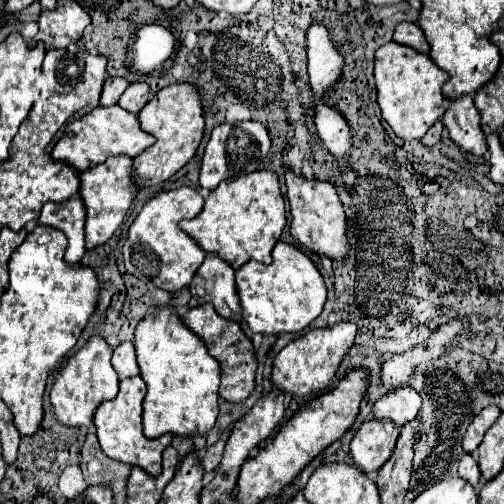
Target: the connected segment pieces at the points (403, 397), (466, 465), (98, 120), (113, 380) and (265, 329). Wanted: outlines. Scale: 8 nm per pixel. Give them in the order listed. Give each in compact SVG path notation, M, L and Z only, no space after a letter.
M411 386L389 392L373 404L375 418L393 420L397 426L403 426L409 420L417 418L419 410L421 410L421 396Z
M463 454L463 458L459 460L459 476L477 486L481 472L479 472L479 464L477 464L473 454Z
M109 76L105 80L103 86L103 94L101 94L101 106L97 106L95 110L91 110L89 114L81 116L79 120L73 120L65 126L63 136L59 138L59 142L55 144L51 156L55 160L63 160L67 164L71 164L73 168L77 168L79 172L89 170L101 162L105 162L109 156L117 156L117 154L127 154L127 156L137 156L139 152L143 152L145 148L149 148L151 144L155 144L155 136L147 134L141 130L139 120L135 114L125 112L117 100L121 98L121 94L127 88L127 80L121 76Z
M91 336L89 342L57 372L51 388L51 406L59 424L69 428L91 428L99 404L117 396L119 376L111 366L111 352L113 350L101 336Z
M277 242L273 248L273 262L261 264L249 260L235 270L237 296L243 310L243 322L251 332L281 334L299 332L309 326L323 310L327 288L315 264L293 244Z

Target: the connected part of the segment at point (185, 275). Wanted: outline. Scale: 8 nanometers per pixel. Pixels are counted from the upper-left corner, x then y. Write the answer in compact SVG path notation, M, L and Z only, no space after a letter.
M189 186L161 192L155 198L151 198L129 228L129 236L123 246L125 270L135 278L151 282L157 288L169 292L189 286L193 274L199 270L199 266L205 260L205 252L195 240L191 240L187 232L179 228L179 220L195 218L203 208L203 202L205 202L203 196Z

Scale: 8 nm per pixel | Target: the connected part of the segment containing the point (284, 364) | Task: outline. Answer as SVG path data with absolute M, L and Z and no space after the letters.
M339 322L333 328L315 328L303 334L301 338L287 344L273 360L271 370L271 384L279 388L285 394L291 396L313 396L319 392L325 392L331 380L337 374L337 368L343 360L343 356L351 350L355 344L357 326L351 322Z

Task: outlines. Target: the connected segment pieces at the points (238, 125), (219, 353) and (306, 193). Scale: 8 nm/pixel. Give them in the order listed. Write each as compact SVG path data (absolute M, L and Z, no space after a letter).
M247 120L247 122L235 122L235 124L225 122L215 126L201 162L199 184L207 190L213 190L221 180L231 180L241 174L259 170L261 162L269 154L269 148L271 148L271 138L267 134L267 128L261 122Z
M201 304L201 306L191 308L183 316L183 322L185 322L185 326L189 326L207 344L209 354L219 360L219 364L221 364L221 386L219 386L221 398L225 398L227 402L243 402L243 400L247 400L247 396L255 388L257 358L255 358L255 350L253 350L251 340L243 334L239 324L219 316L215 312L213 304Z
M287 170L285 174L285 186L287 186L287 196L289 196L289 206L291 206L291 236L311 250L317 256L327 256L331 260L345 260L349 256L349 226L347 226L347 216L343 212L343 204L333 188L333 184L327 182L311 182L303 176L297 176L295 172Z

